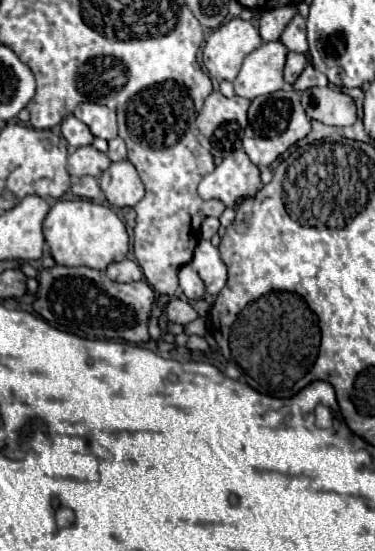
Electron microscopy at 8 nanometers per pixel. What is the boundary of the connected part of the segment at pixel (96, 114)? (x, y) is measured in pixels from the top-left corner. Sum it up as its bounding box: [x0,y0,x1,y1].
[73,103,117,141]

